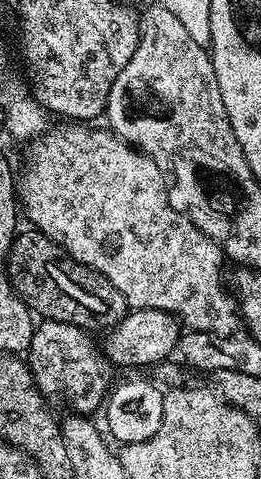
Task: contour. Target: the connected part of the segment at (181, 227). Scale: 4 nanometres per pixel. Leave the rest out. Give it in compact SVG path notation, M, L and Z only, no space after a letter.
M60 123L57 129L56 126L49 128L47 133L43 133L42 136L35 138L31 142L32 158L28 161L28 170L21 177L19 174L18 177L18 201L22 206L23 216L25 213L36 224L33 226L39 232L45 233L46 236L52 238L68 256L74 258L75 261L81 261L86 267L98 271L106 279L110 279L110 283L114 283L114 287L118 287L118 291L122 291L122 295L132 309L166 311L175 315L189 330L214 333L218 337L231 337L233 333L241 328L242 318L235 296L230 295L229 290L226 288L226 273L224 277L226 254L221 242L205 237L203 231L190 218L178 211L174 211L174 207L168 198L169 178L160 170L158 163L154 163L154 159L150 159L147 155L141 153L139 149L127 145L111 129L107 127L101 127L101 129L92 128L96 127L88 123Z

